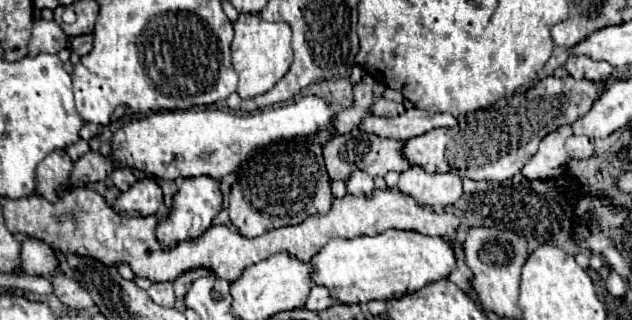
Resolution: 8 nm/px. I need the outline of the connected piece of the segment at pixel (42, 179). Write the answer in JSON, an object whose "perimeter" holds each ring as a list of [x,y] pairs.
{"perimeter":[[[57,149],[49,153],[39,165],[37,165],[37,195],[49,199],[51,203],[57,199],[55,189],[69,185],[69,173],[71,173],[71,159],[63,149]]]}

